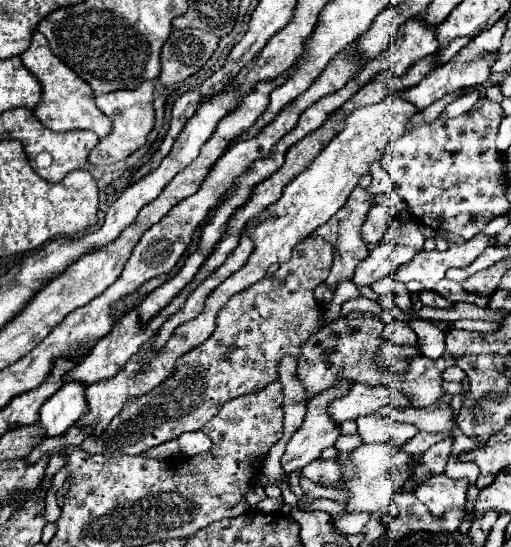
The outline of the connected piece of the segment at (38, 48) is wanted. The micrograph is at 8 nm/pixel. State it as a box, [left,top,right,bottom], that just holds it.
[20,31,110,139]

